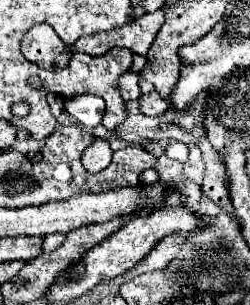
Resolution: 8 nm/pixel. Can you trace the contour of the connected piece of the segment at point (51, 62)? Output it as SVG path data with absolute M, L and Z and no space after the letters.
M34 25L22 39L22 53L28 61L48 71L64 69L70 59L70 49L50 25Z

